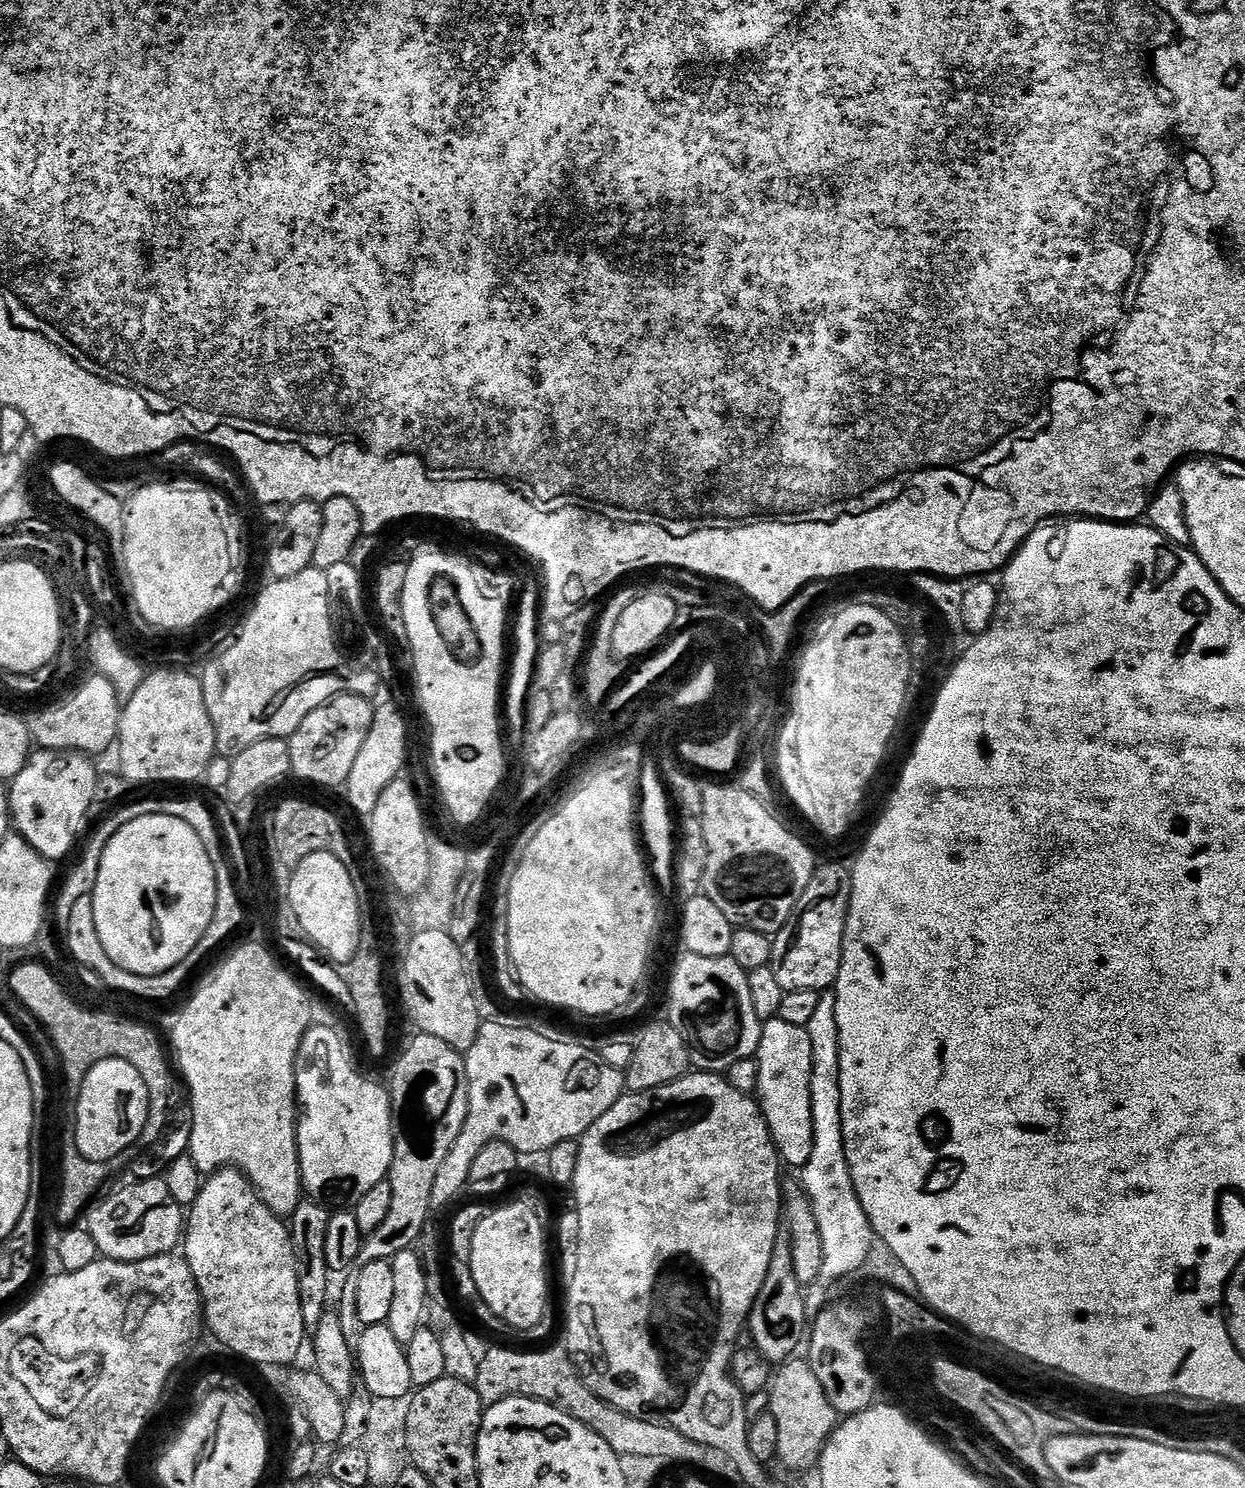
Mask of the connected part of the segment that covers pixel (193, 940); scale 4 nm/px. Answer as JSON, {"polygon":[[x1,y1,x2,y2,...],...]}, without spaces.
{"polygon":[[152,812,149,816,134,818,134,822,126,822,126,826,122,826,122,830,118,830,118,834,110,838,102,854,102,862,98,866,98,878,91,895,94,902,94,926,98,926,98,938,102,938,102,946,106,946,106,954,110,954,112,961,122,966,122,970,130,970,130,974,143,976,162,974,171,967,178,966,194,950,194,946,198,945,199,939,206,933,207,926,213,921,217,897,218,886,214,878,214,862,210,862,210,854,206,854,206,846,202,846,202,838,198,838,194,826,182,822,182,818,177,816]]}

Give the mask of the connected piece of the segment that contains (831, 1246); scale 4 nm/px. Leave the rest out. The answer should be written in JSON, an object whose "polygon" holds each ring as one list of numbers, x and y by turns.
{"polygon":[[825,990,820,993,818,1011,810,1018,807,1026,810,1034,810,1050,812,1051,812,1077,810,1078,810,1106,814,1114,814,1148,806,1166,799,1169,798,1180,804,1195,810,1198,814,1206,814,1218,818,1218,818,1231,822,1234,822,1270,816,1283,807,1285,804,1301,806,1314,814,1318,829,1303,828,1288,835,1286,839,1280,847,1276,856,1276,866,1262,866,1254,870,1254,874,1243,872,1223,862,1210,862,1202,854,1190,854,1178,850,1174,850,1166,846,1162,846,1146,842,1138,842,1086,840,1085,840,1039,838,1038,838,1018,836,1017,836,993]]}

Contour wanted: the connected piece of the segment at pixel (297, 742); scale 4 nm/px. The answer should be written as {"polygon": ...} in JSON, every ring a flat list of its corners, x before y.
{"polygon":[[335,696,318,710,306,714,302,726,288,740,292,776,308,784,339,789,350,778,350,769,358,759,358,750,366,742,366,734,376,713,373,701,366,696]]}

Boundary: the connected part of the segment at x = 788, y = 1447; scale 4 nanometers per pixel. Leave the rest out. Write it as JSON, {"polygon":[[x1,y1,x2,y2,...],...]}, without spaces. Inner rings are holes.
{"polygon":[[789,1358,775,1369,767,1389,767,1411,772,1414,778,1424,778,1446,776,1455,779,1462,796,1472,804,1472,807,1468,815,1469,820,1459,820,1449,828,1441,838,1423,838,1413,830,1406,830,1398,826,1398,826,1390,822,1382,814,1374,807,1359]]}

